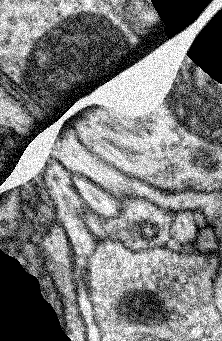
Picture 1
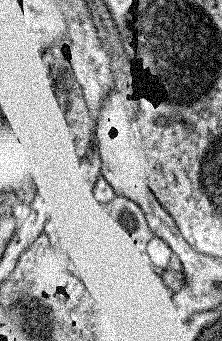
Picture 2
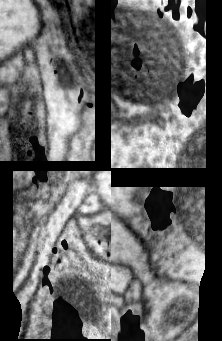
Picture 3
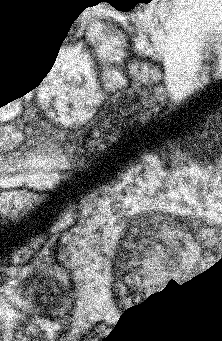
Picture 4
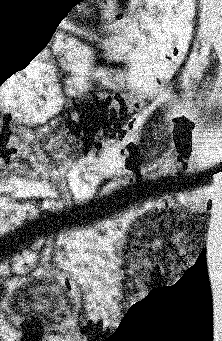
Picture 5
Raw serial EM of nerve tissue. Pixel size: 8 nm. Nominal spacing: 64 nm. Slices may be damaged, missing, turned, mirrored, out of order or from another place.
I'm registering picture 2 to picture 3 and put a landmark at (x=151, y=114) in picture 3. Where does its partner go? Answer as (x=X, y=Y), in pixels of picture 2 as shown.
(x=178, y=108)

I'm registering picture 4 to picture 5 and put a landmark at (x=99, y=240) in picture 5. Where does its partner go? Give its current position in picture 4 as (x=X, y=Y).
(x=101, y=242)

